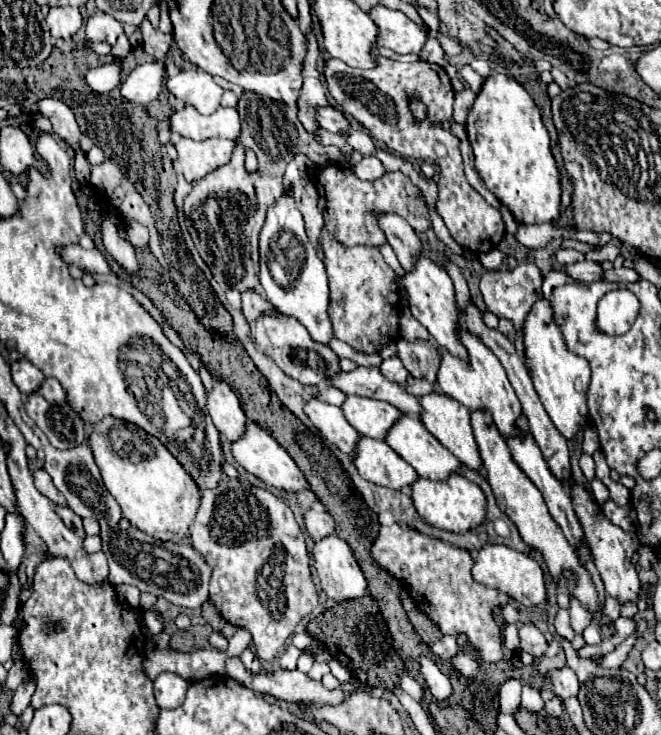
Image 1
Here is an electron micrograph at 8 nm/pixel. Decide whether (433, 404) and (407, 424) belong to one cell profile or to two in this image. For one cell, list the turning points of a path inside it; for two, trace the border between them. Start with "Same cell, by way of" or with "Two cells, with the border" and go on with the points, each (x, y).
Two cells, with the border (421, 418), (424, 427), (446, 449), (449, 449), (456, 456), (461, 466)

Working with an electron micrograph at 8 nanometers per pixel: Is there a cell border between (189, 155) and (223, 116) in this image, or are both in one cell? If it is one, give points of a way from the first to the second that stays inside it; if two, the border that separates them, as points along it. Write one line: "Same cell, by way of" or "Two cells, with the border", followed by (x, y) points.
Two cells, with the border (182, 137), (190, 138), (196, 141), (203, 141), (211, 138), (236, 140)

